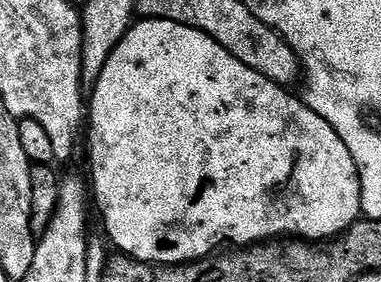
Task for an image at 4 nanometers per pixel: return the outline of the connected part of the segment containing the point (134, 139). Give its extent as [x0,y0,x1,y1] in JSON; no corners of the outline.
[86,17,362,265]

